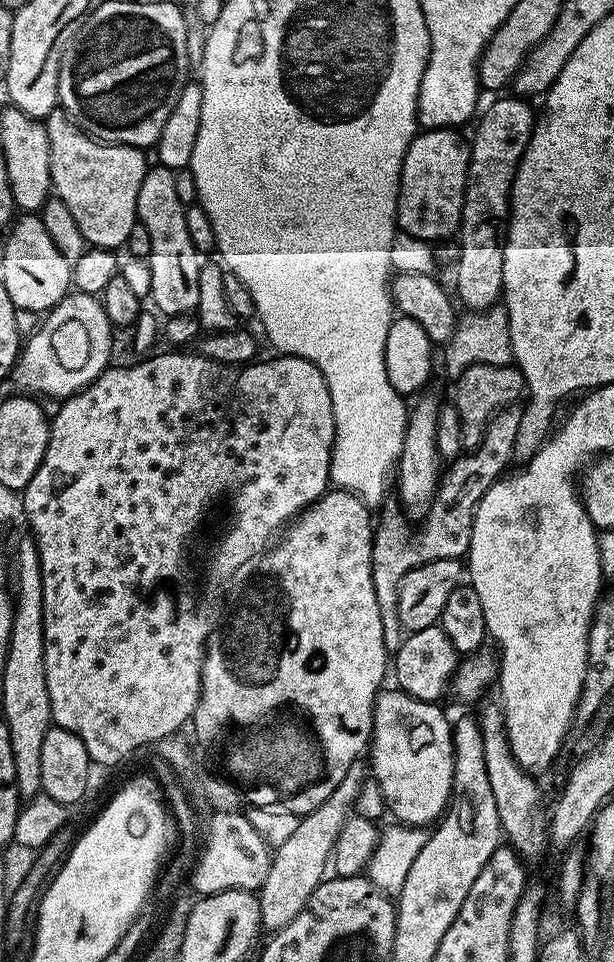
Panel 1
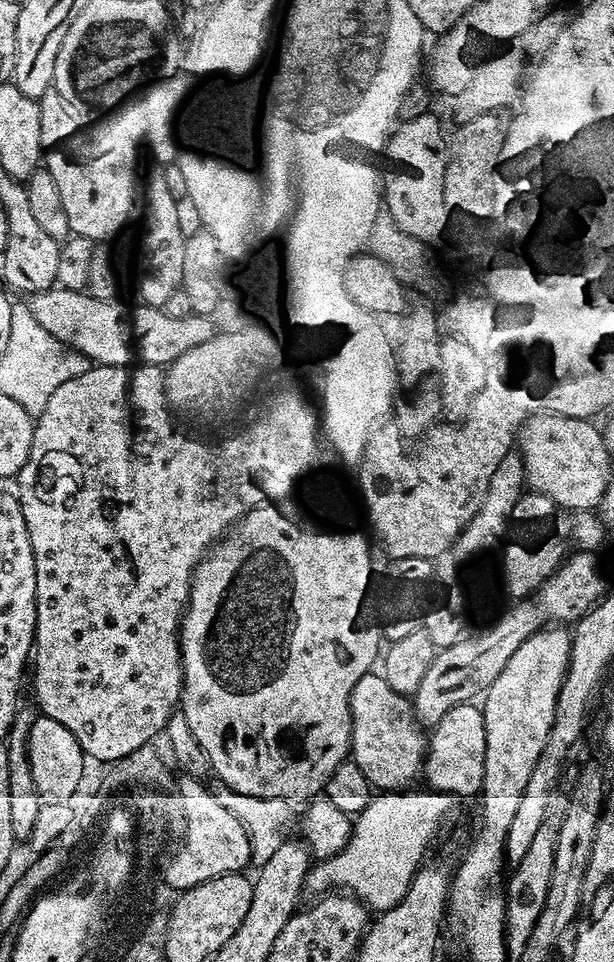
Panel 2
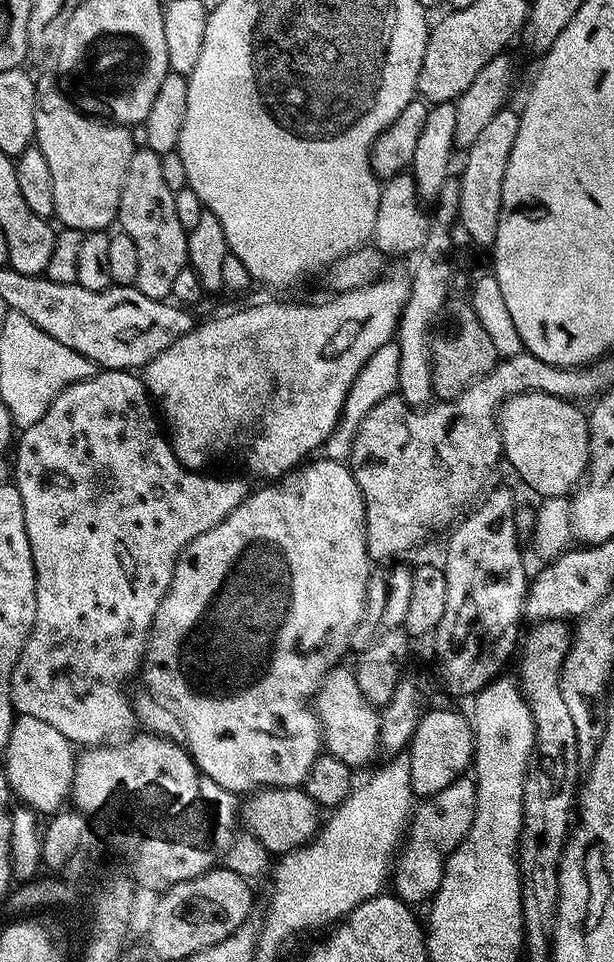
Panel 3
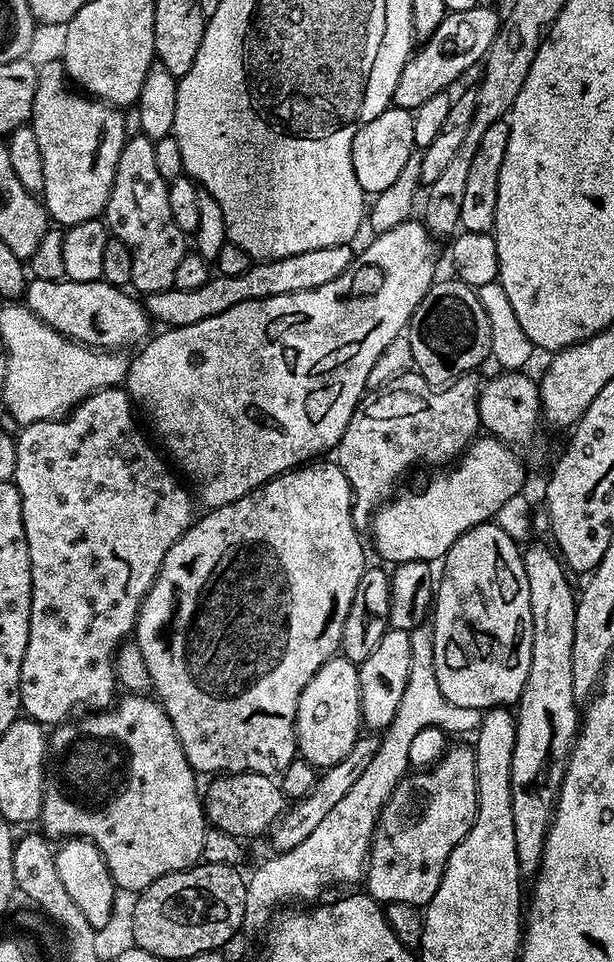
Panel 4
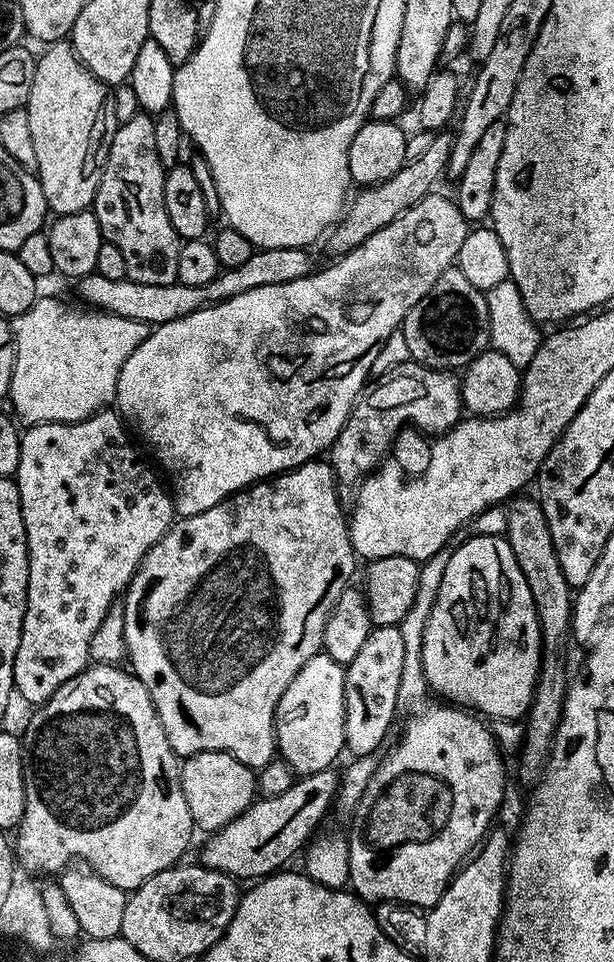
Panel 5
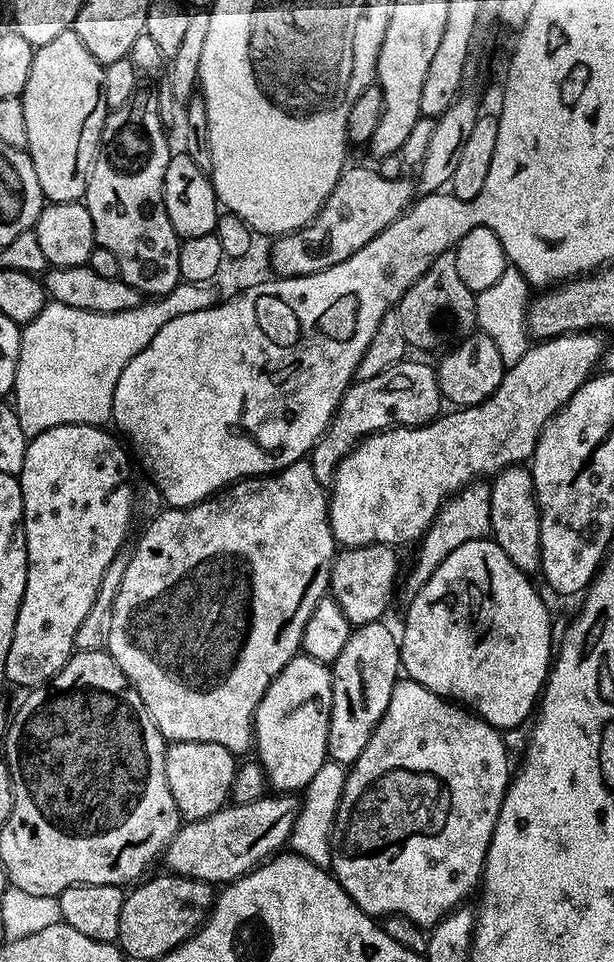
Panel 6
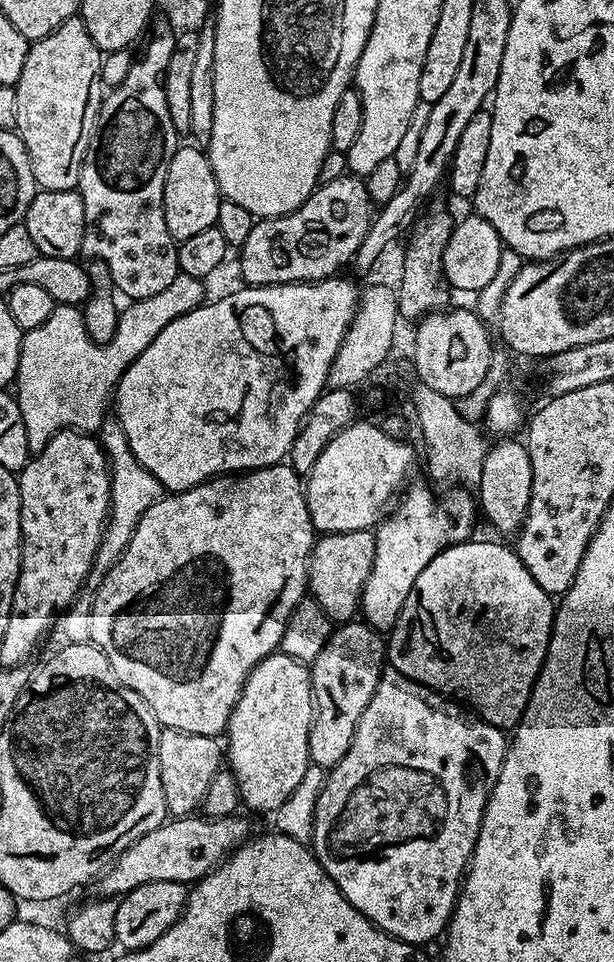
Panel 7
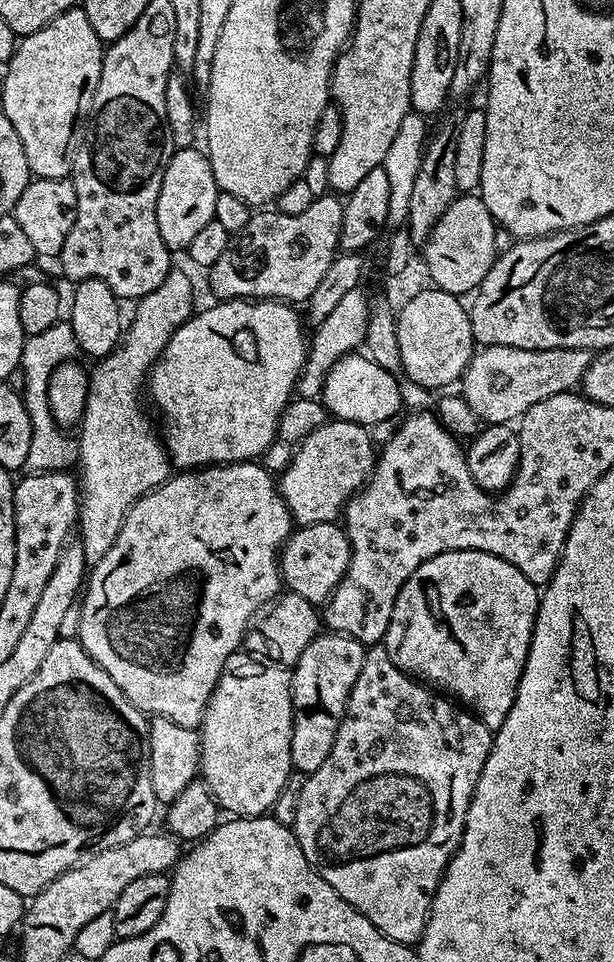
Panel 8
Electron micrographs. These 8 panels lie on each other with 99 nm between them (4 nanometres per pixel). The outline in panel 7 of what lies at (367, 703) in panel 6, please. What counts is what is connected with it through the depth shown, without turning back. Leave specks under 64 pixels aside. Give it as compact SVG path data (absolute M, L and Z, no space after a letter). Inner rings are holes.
M349 622L341 624L328 637L326 646L322 646L322 654L310 662L312 677L312 725L310 726L310 742L308 743L308 759L325 770L338 766L342 758L346 758L346 750L358 726L358 718L362 718L362 710L366 710L366 702L374 698L374 690L380 681L380 675L386 667L386 640L376 629L366 622Z

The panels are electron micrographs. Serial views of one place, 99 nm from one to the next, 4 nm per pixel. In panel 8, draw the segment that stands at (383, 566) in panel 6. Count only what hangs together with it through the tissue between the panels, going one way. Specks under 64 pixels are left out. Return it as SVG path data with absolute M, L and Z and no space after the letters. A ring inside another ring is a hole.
M318 522L297 527L280 550L280 574L287 591L302 594L306 602L327 605L328 598L342 582L352 561L352 543L339 523Z

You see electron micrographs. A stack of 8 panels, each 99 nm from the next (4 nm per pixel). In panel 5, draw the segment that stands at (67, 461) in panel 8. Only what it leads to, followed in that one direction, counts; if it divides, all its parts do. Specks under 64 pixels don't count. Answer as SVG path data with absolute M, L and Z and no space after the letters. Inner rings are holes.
M41 295L26 310L26 314L11 317L12 339L16 342L16 361L12 371L12 381L8 387L11 411L21 425L33 424L73 424L88 420L96 412L103 412L115 401L118 374L130 354L146 342L150 328L134 318L109 316L99 310L79 312L52 296Z

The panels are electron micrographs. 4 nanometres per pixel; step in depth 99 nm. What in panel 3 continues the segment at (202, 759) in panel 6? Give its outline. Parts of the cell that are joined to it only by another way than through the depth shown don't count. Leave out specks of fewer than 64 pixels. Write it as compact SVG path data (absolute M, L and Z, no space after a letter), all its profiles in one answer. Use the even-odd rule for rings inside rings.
M262 788L247 797L239 809L239 819L269 854L292 852L303 848L322 827L321 809L299 788Z

